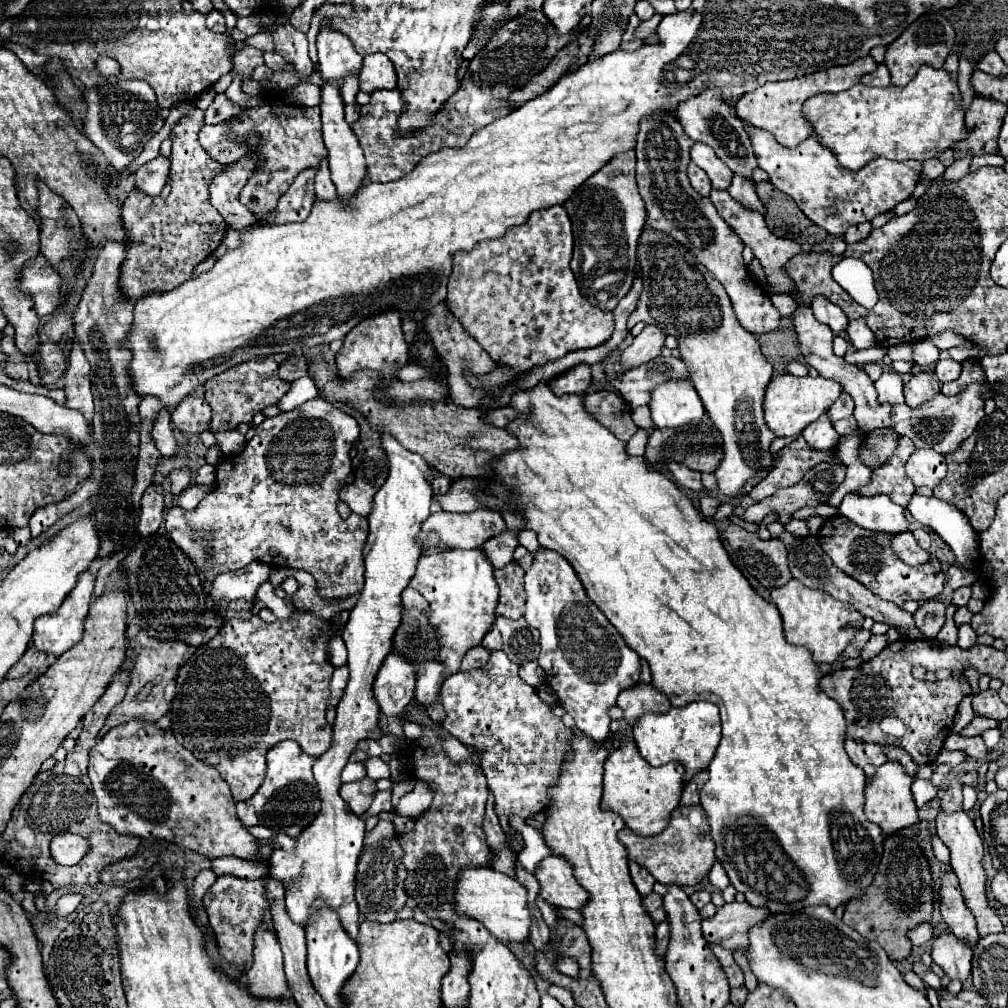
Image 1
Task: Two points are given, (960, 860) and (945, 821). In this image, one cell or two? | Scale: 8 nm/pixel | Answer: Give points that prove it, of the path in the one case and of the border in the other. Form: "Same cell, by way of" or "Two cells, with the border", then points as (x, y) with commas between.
Same cell, by way of (957, 839)

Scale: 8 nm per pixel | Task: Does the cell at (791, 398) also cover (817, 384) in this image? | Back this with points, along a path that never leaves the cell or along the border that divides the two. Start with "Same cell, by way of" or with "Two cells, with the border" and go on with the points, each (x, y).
Same cell, by way of (803, 398)

